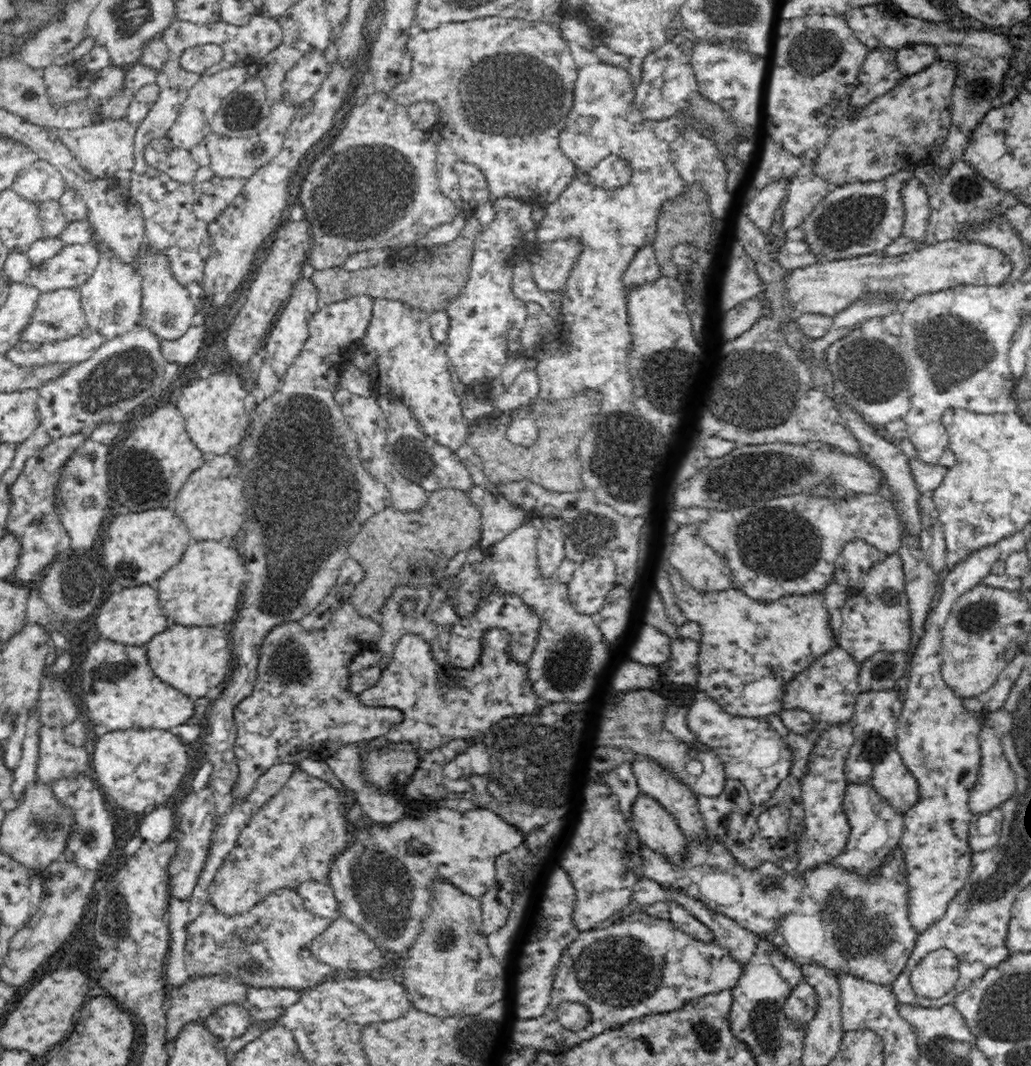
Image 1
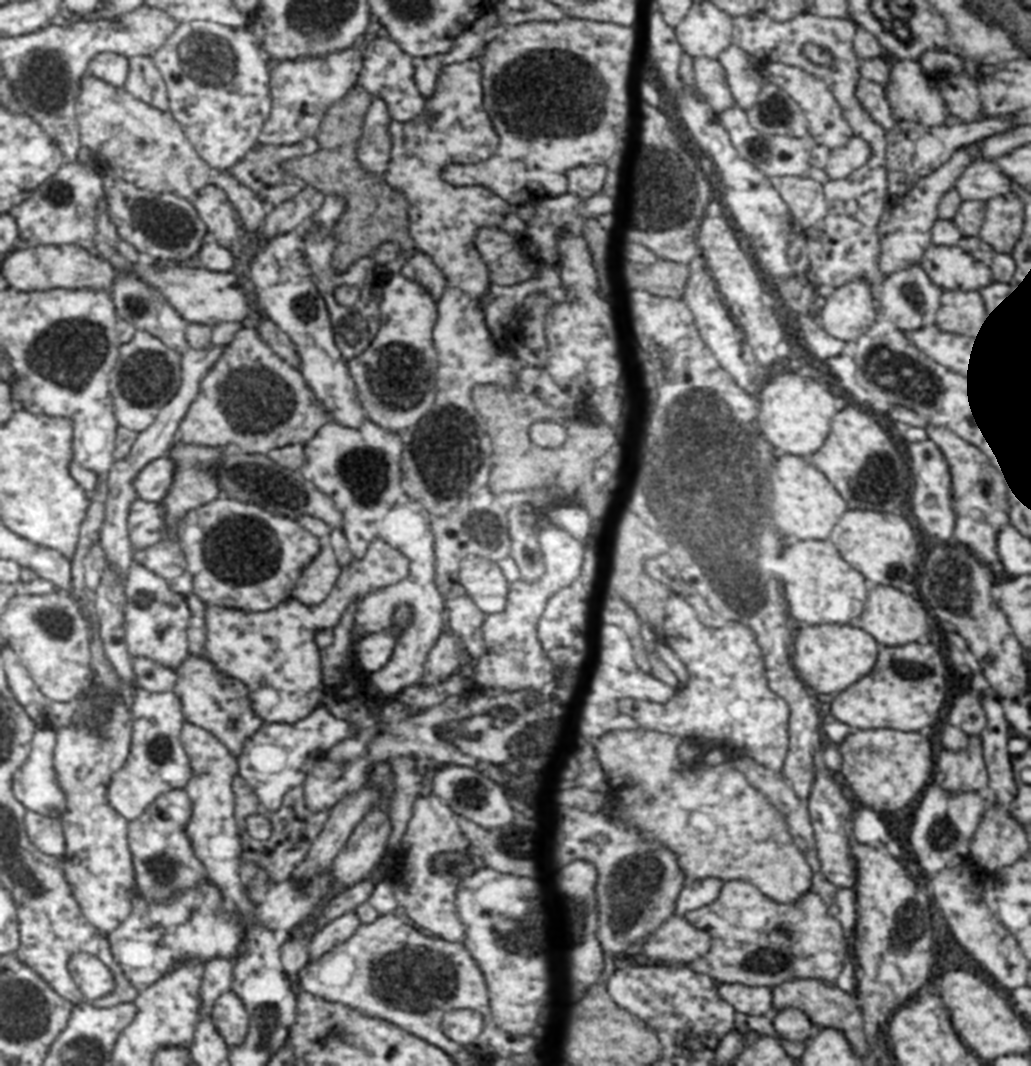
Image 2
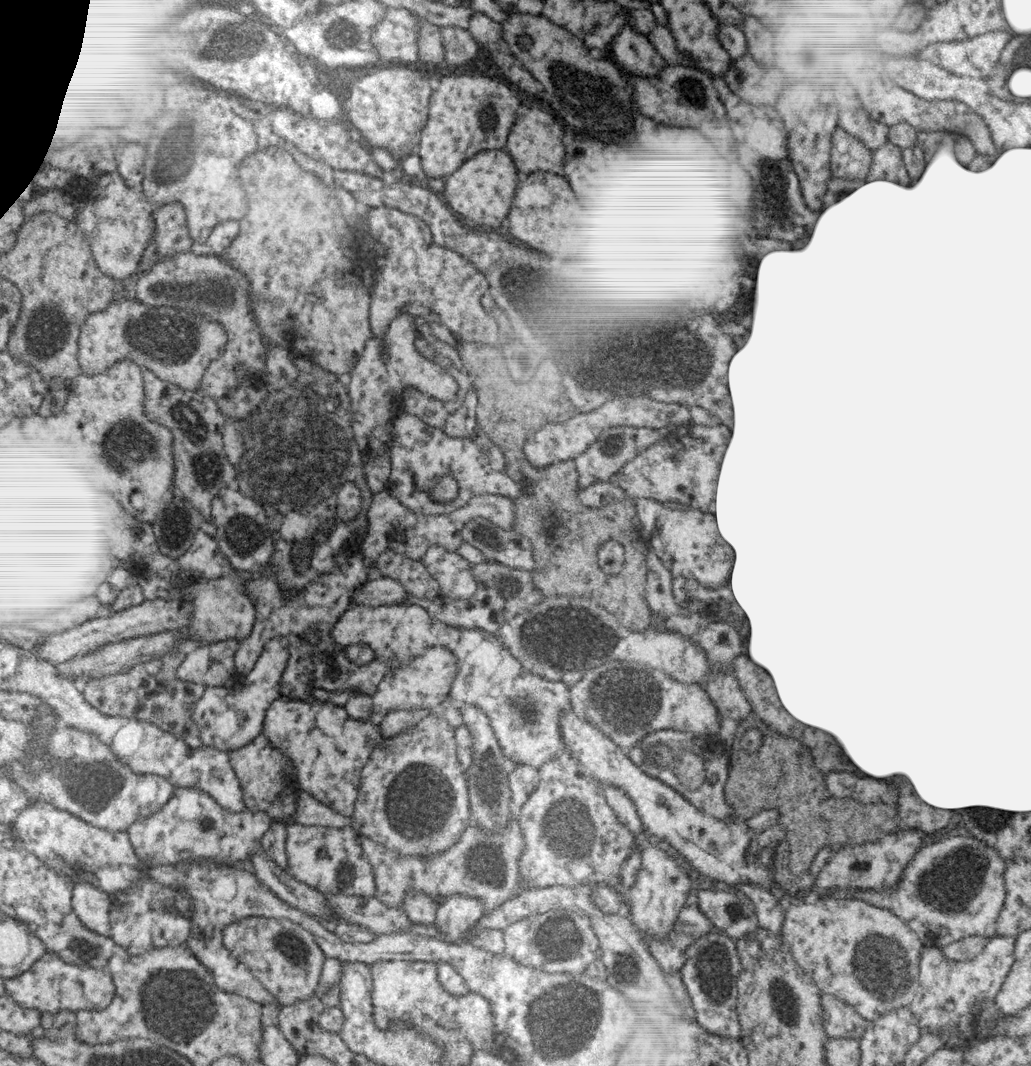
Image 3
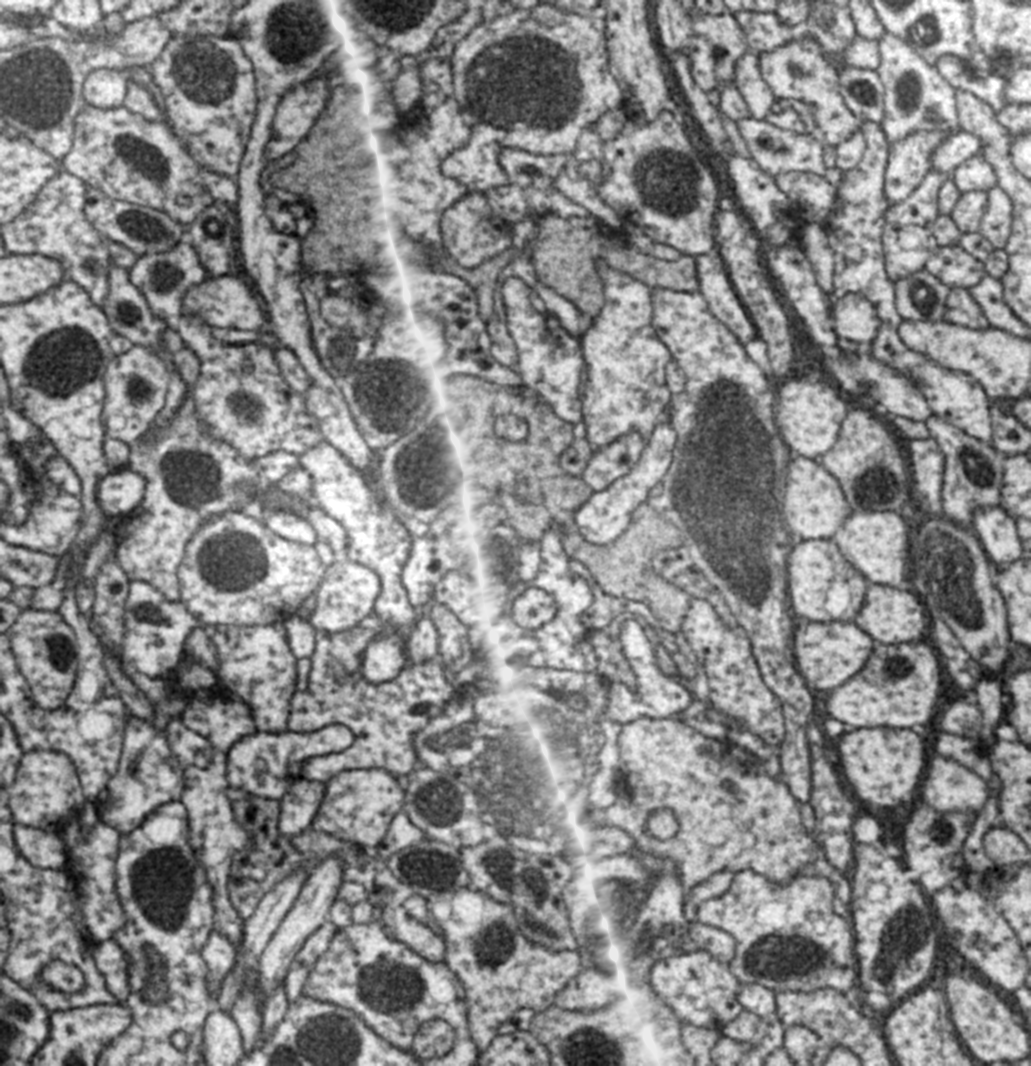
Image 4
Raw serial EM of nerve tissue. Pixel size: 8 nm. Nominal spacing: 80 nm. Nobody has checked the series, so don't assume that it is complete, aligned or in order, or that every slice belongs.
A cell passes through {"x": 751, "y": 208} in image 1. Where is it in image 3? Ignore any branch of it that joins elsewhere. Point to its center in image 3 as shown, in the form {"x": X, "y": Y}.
{"x": 770, "y": 913}

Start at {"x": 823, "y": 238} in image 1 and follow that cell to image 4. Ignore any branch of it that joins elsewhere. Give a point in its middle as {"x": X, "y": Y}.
{"x": 143, "y": 231}

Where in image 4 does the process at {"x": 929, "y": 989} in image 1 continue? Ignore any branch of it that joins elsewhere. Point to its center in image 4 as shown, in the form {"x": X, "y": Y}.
{"x": 67, "y": 978}

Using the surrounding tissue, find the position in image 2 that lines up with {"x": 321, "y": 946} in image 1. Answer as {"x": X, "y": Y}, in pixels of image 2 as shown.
{"x": 699, "y": 938}

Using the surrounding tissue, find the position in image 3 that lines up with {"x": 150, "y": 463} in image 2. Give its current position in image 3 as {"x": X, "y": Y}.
{"x": 480, "y": 910}

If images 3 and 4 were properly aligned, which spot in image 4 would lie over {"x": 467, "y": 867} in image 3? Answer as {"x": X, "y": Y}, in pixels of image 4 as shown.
{"x": 185, "y": 495}

